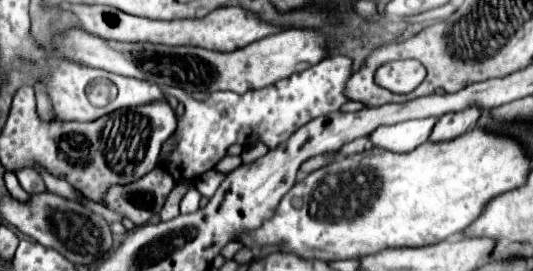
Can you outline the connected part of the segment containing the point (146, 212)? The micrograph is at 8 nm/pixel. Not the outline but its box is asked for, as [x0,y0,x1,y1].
[102,166,174,226]

